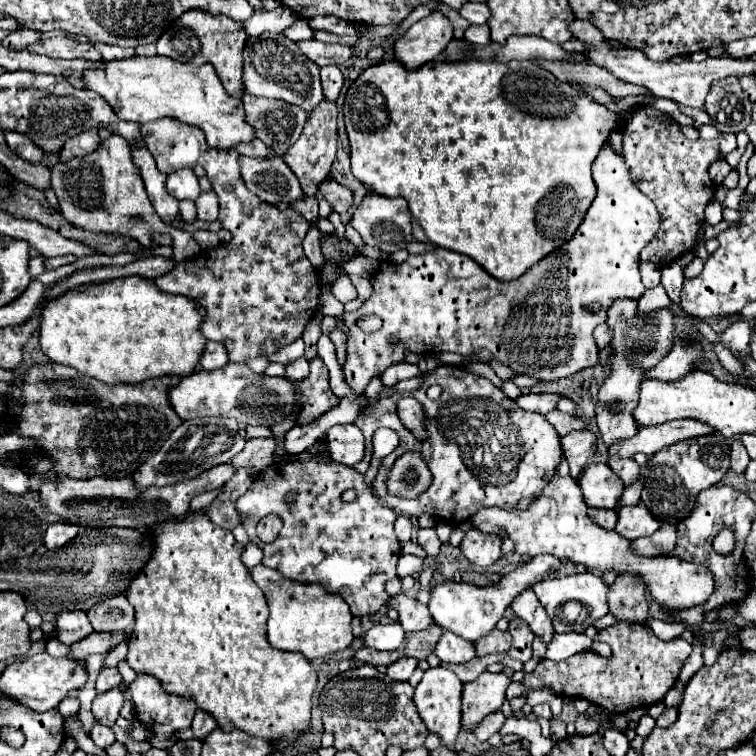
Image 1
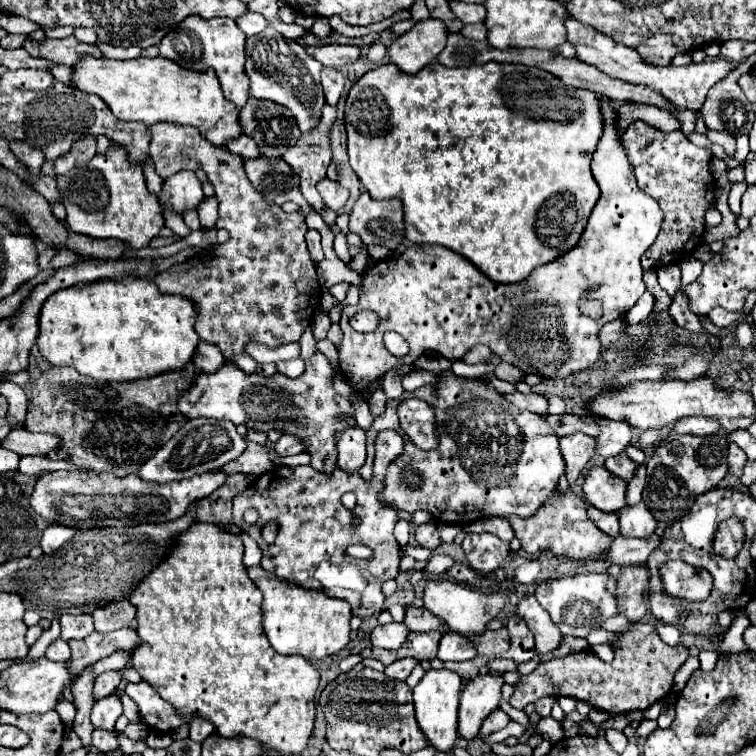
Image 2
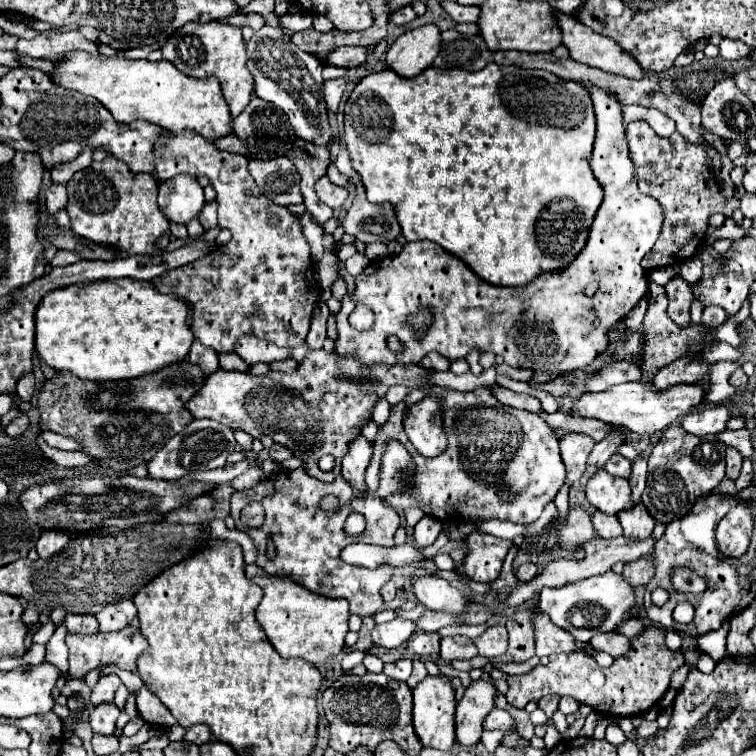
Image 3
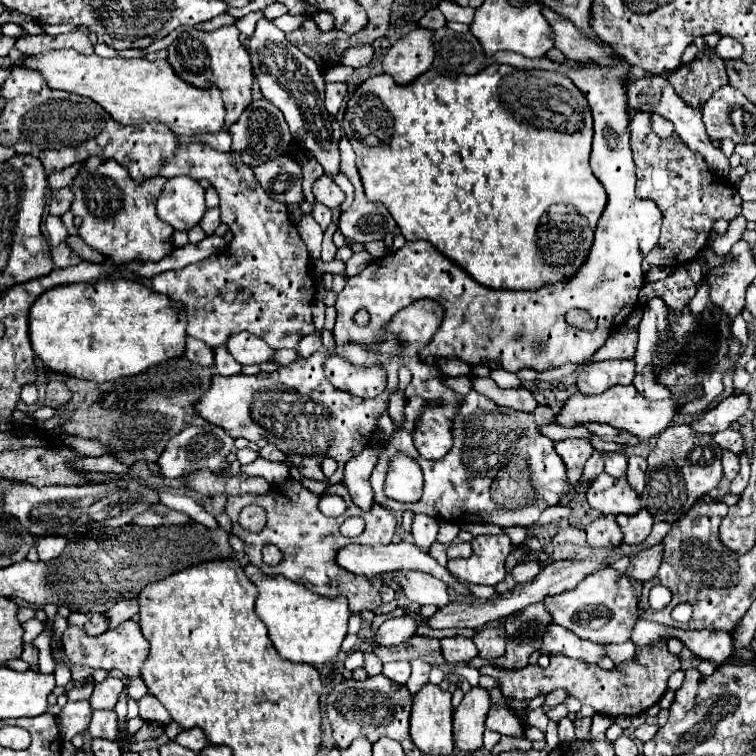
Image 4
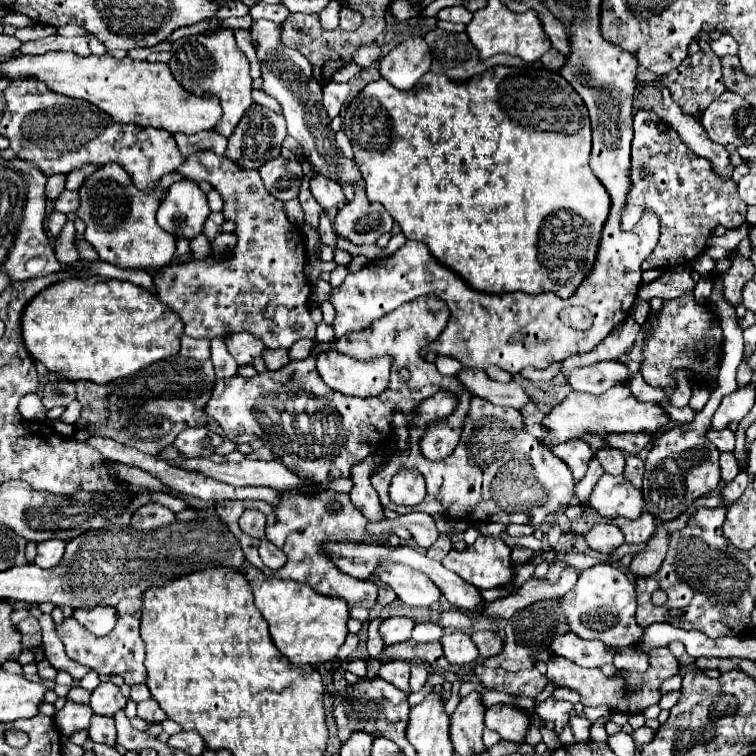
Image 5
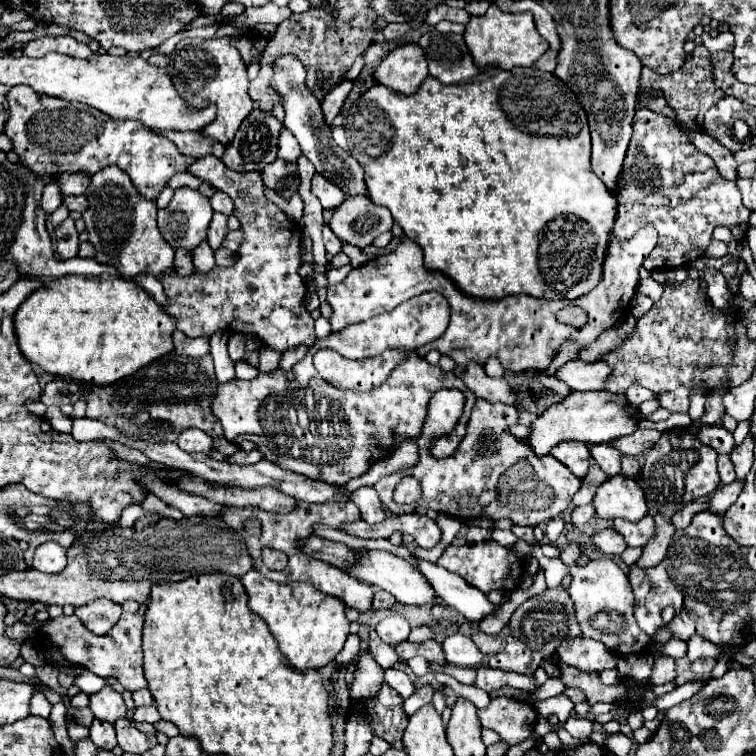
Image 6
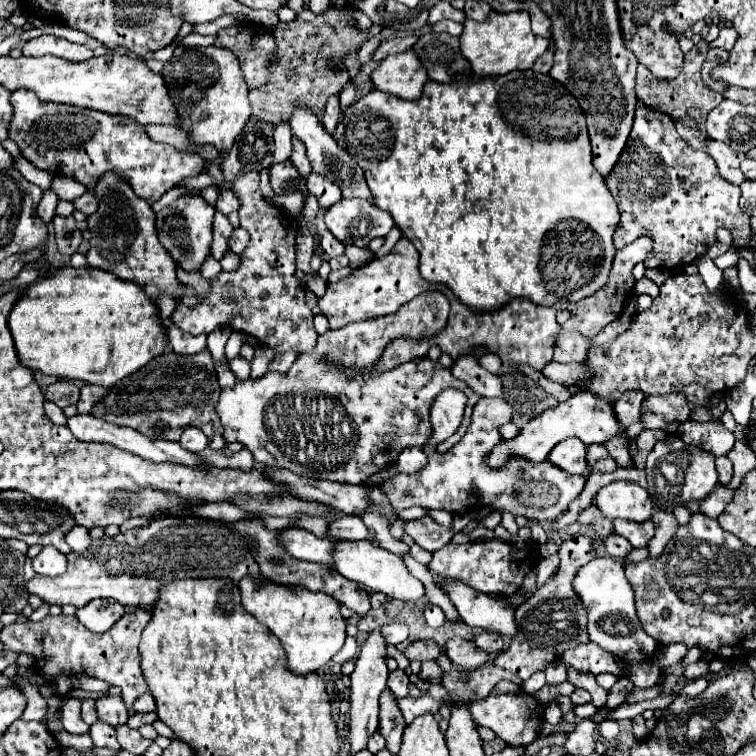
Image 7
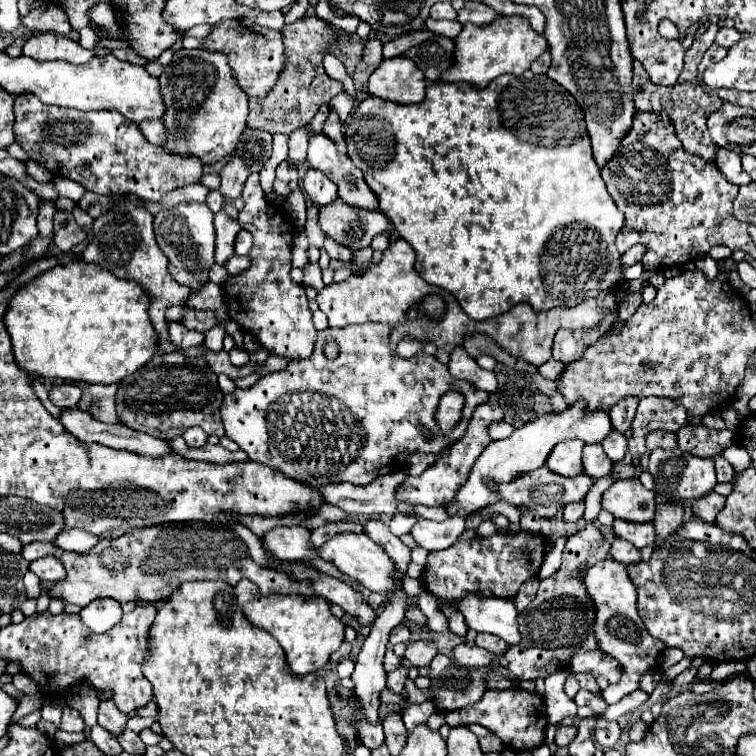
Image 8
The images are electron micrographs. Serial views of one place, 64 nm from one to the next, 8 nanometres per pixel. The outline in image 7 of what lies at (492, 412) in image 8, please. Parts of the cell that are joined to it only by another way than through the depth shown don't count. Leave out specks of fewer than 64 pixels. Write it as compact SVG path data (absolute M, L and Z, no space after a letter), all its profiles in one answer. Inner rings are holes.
M482 398L472 414L466 436L450 448L446 454L436 452L436 444L428 444L424 450L428 464L416 474L396 474L392 484L388 484L388 496L392 496L392 506L396 510L422 506L430 510L448 510L452 514L464 514L470 508L492 506L498 512L510 512L514 516L524 516L532 520L554 520L562 514L568 504L580 496L586 486L586 476L568 476L560 472L548 460L544 464L524 464L524 460L512 460L508 468L484 468L486 454L502 440L498 426L510 422L512 408L502 398ZM472 488L480 490L482 502L476 504L472 498ZM426 502L426 504L424 504ZM438 502L438 504L434 504Z

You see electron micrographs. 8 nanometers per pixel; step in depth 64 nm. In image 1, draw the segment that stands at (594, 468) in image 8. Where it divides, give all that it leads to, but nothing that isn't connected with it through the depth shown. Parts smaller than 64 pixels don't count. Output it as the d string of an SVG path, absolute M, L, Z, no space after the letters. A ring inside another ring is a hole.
M612 456L612 460L608 460L608 466L612 468L614 474L618 474L622 478L622 482L628 486L632 484L638 474L640 474L640 466L634 462L634 458L620 458L620 456Z

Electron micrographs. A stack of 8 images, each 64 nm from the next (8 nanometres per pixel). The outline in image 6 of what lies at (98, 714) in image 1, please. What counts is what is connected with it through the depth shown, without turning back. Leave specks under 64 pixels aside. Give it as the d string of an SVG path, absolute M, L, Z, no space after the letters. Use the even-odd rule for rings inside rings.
M94 720L90 726L90 738L98 748L104 750L114 750L118 746L116 742L116 734L114 734L114 726L104 722L104 720Z

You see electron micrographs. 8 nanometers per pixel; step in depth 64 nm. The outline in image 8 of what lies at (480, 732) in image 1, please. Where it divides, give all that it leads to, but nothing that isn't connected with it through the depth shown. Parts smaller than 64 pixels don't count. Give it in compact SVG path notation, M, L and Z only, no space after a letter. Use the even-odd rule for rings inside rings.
M510 688L510 690L500 690L500 692L488 690L476 704L462 708L458 712L448 712L444 714L444 718L448 726L462 726L462 724L472 724L472 722L482 724L492 734L496 734L504 742L506 748L514 752L538 748L544 742L544 734L548 726L544 698L534 692L526 692L522 688Z

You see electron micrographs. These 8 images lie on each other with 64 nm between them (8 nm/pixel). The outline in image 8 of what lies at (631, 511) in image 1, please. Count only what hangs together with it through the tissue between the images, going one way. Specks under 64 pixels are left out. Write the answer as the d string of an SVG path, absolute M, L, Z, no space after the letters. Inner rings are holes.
M614 520L614 532L618 538L632 542L636 548L652 546L656 540L656 530L652 522L638 524L638 522L626 522L626 520Z

